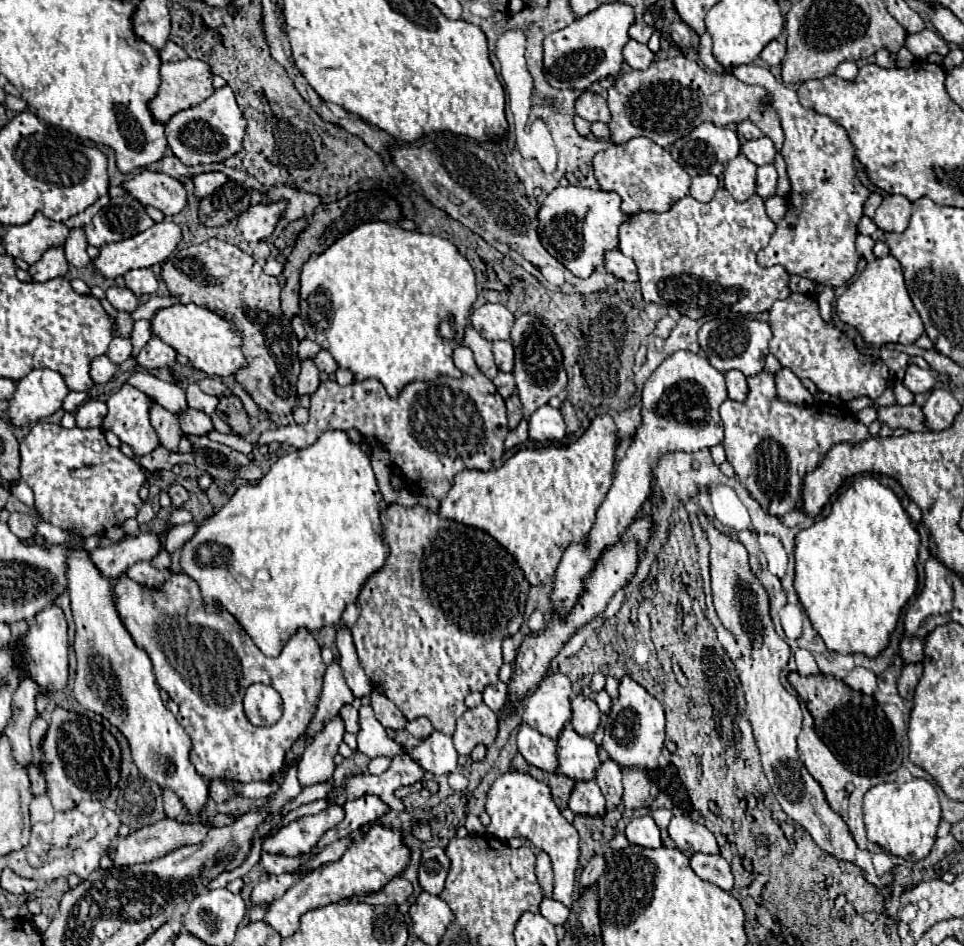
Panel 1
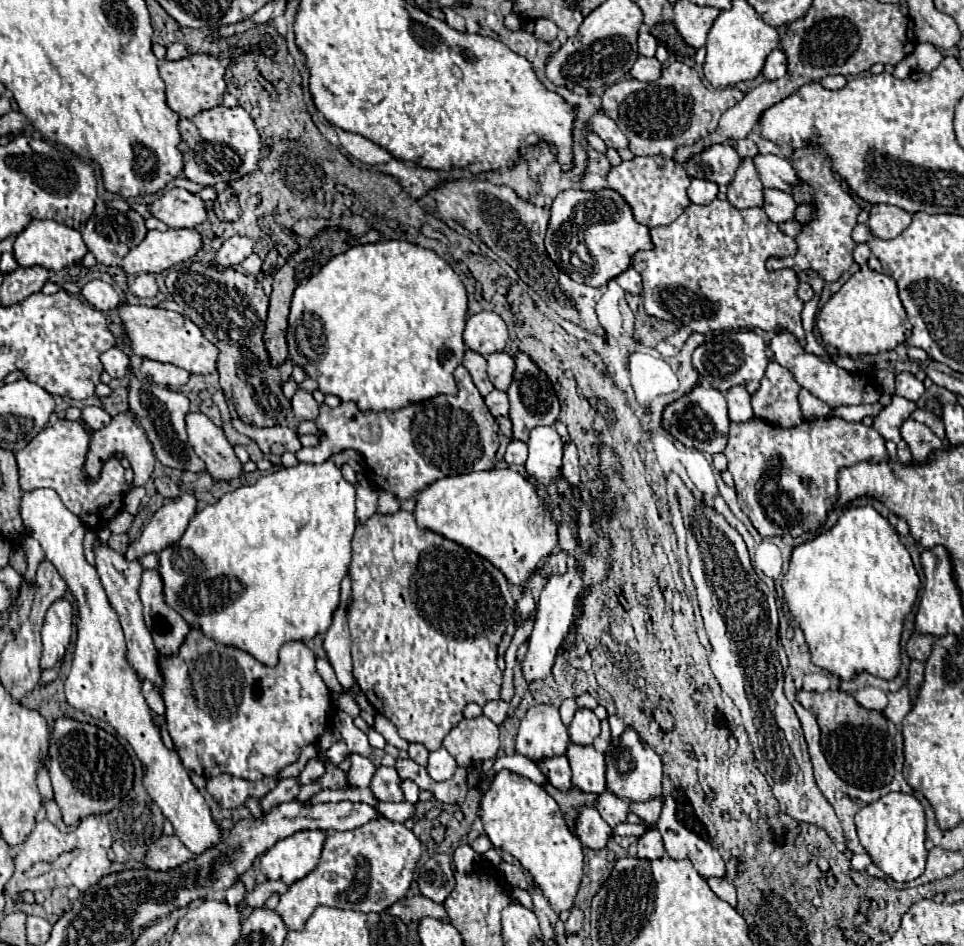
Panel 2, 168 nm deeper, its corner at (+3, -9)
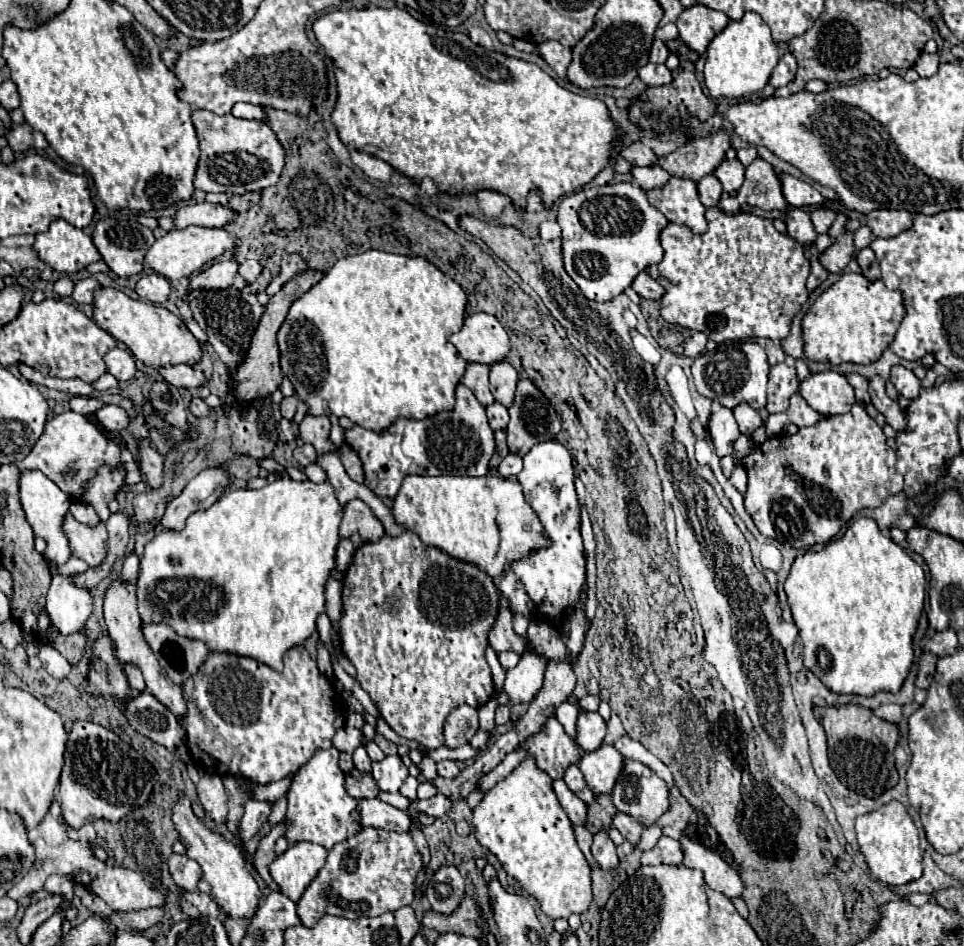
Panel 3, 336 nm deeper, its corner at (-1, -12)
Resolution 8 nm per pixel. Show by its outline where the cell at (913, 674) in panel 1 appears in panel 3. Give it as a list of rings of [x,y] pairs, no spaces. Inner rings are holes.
[[[924,653],[924,655],[920,657],[920,663],[918,663],[918,677],[916,677],[916,687],[928,689],[930,679],[934,677],[934,671],[936,671],[936,661],[938,661],[938,657],[936,657],[934,653]]]

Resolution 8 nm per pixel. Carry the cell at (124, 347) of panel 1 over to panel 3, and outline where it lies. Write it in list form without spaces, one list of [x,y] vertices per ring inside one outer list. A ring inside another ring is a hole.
[[[114,347],[112,351],[108,351],[108,353],[104,355],[104,361],[106,361],[108,373],[112,373],[118,381],[128,381],[128,379],[132,379],[134,373],[136,373],[134,357],[132,357],[130,351],[126,351],[126,349]]]

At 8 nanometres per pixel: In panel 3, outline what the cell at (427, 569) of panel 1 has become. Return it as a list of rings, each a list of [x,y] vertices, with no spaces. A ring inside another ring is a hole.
[[[404,531],[400,537],[382,537],[380,541],[376,543],[364,543],[362,547],[356,549],[354,553],[354,559],[350,563],[350,567],[346,569],[344,573],[344,579],[342,579],[342,619],[340,619],[340,643],[342,643],[342,651],[344,655],[350,659],[350,663],[356,667],[356,679],[358,683],[362,685],[362,689],[372,697],[372,701],[378,705],[378,711],[382,715],[382,719],[404,739],[414,739],[426,747],[440,747],[444,741],[442,741],[442,727],[444,727],[444,721],[448,717],[448,713],[466,703],[470,707],[482,707],[490,695],[492,695],[492,673],[490,673],[490,667],[486,663],[486,657],[484,657],[484,649],[488,645],[488,631],[492,627],[492,623],[496,621],[498,617],[498,607],[500,607],[500,597],[498,597],[498,587],[494,585],[494,581],[484,573],[480,571],[476,565],[470,565],[470,563],[464,563],[464,561],[458,561],[458,559],[452,559],[448,557],[446,553],[434,549],[434,547],[428,547],[424,545],[418,535],[414,535],[412,531]]]

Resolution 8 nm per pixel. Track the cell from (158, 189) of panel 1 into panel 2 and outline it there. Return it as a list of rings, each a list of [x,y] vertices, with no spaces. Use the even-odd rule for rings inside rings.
[[[172,188],[170,192],[158,196],[148,206],[148,212],[162,220],[168,228],[194,228],[206,220],[202,200],[182,188]]]

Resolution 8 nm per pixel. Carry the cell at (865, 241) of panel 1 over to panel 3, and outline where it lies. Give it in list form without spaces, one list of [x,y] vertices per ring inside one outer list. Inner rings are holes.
[[[864,247],[860,253],[858,253],[858,257],[856,257],[856,261],[858,261],[858,265],[862,267],[862,271],[866,273],[868,271],[868,267],[874,263],[874,251],[870,249],[870,247]]]

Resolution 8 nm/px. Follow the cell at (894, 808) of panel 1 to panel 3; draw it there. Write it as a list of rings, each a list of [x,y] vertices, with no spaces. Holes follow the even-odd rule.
[[[890,801],[876,811],[856,819],[856,837],[860,851],[872,875],[886,885],[904,885],[922,877],[922,851],[918,843],[918,829],[900,801]]]

